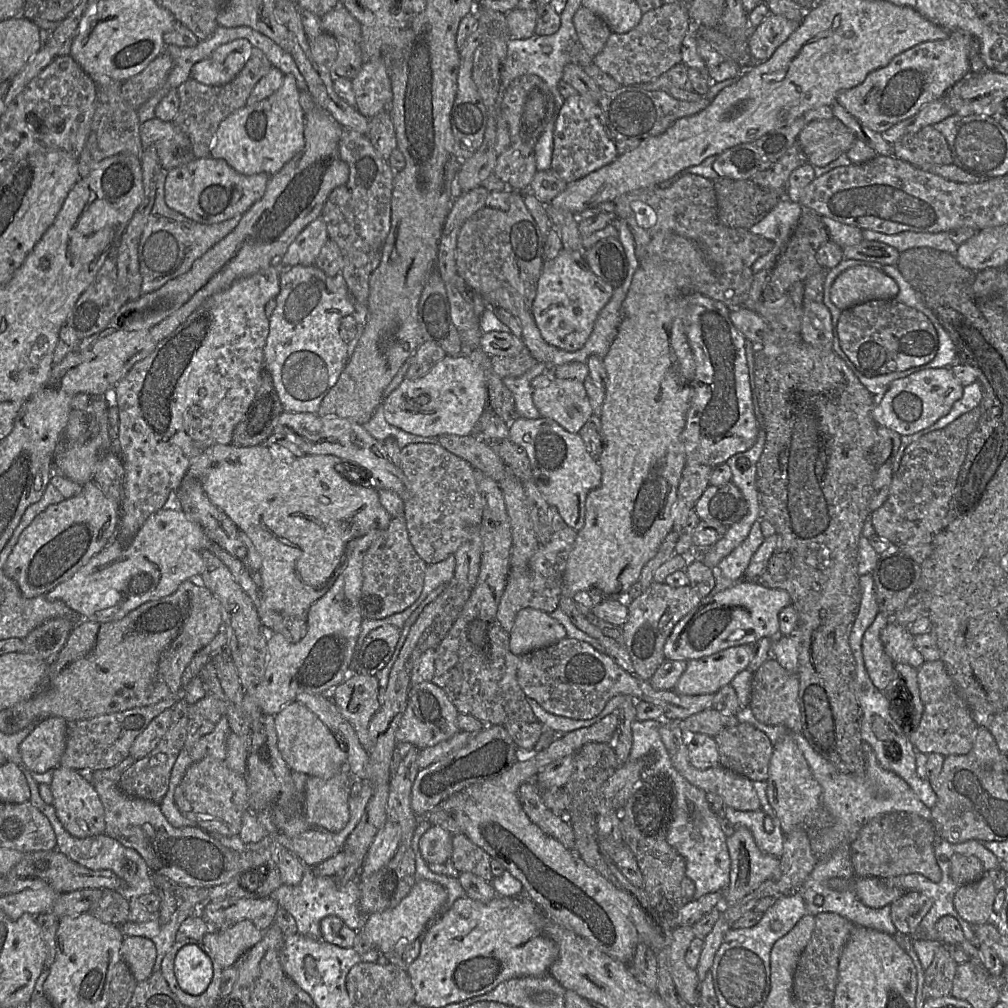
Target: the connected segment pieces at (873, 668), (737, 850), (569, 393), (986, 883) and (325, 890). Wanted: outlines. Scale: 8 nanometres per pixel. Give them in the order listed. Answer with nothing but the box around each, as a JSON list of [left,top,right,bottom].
[[862,612,895,693],[723,826,780,906],[532,378,593,434],[954,875,996,926],[276,861,368,940]]

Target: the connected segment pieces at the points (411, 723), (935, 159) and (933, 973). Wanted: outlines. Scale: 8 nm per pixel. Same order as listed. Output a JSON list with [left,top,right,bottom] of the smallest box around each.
[[395,681,462,749],[892,125,953,167],[924,945,957,999]]

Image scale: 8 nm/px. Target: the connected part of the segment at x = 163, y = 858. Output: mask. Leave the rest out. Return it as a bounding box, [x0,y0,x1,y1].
[94,780,269,887]

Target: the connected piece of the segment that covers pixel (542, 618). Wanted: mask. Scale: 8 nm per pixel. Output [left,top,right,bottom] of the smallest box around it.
[509,607,565,656]

